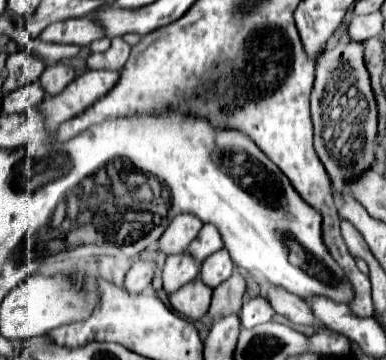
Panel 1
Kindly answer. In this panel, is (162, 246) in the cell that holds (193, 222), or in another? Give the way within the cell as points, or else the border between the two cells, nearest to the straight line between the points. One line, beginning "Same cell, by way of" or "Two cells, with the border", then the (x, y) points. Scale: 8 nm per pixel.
Same cell, by way of (180, 225)

